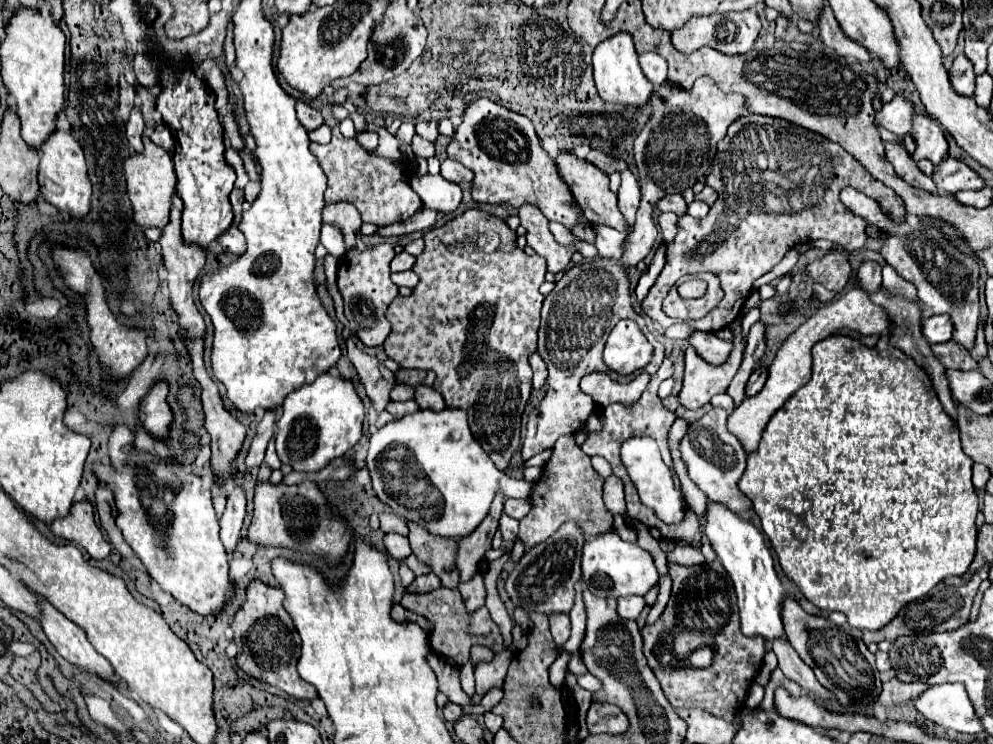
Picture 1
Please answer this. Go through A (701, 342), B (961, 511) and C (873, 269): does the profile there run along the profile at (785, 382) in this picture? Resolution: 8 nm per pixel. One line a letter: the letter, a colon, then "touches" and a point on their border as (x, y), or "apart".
A: apart
B: touches (793, 393)
C: touches (864, 291)

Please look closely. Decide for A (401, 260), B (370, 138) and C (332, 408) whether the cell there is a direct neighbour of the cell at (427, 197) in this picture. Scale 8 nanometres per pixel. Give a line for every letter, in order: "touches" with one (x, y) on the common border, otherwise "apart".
A: apart
B: apart
C: apart

